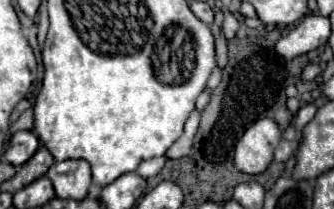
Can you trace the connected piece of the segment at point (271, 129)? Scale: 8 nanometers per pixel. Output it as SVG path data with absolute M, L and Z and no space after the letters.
M273 119L255 121L235 147L235 167L243 173L263 173L273 161L273 151L281 139L281 129Z

